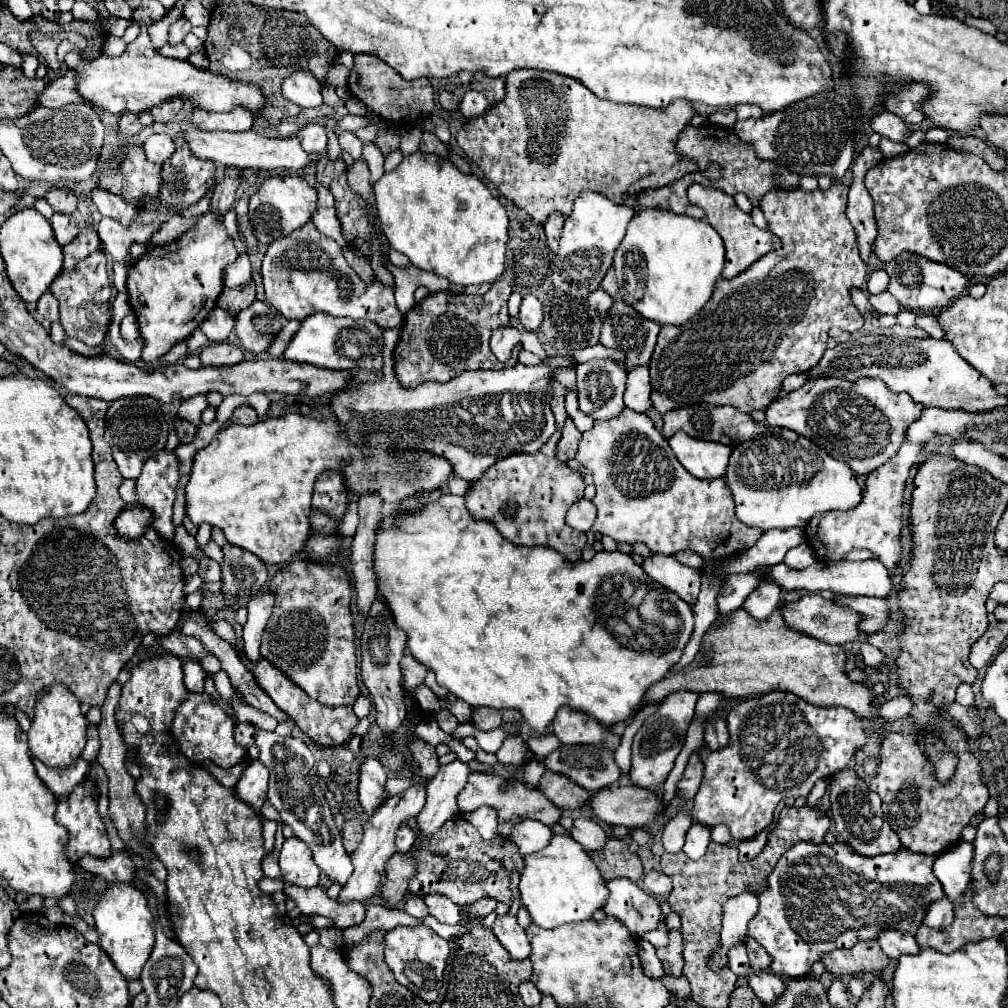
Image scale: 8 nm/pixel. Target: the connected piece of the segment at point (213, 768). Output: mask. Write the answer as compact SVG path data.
M247 758L245 761L237 764L236 766L230 769L223 769L219 766L216 766L214 763L209 760L204 761L204 768L208 771L212 772L214 777L220 782L222 785L232 788L236 786L237 782L242 776L244 769L251 763L251 760Z

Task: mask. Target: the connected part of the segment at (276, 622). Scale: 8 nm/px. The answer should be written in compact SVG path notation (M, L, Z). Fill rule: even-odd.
M292 560L280 566L270 582L270 590L276 592L276 610L262 636L262 656L274 662L310 698L326 706L352 706L360 686L348 574L338 564ZM338 570L342 576L338 576Z

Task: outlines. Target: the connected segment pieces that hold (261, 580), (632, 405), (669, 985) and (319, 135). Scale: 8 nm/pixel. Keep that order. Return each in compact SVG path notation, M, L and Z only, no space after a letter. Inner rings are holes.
M226 544L222 548L222 592L228 600L246 600L258 594L268 582L268 570L262 560L250 552Z
M638 366L638 370L630 370L628 382L626 382L626 392L624 392L624 402L630 410L634 412L648 412L652 408L650 400L650 376L646 366Z
M664 976L662 978L662 984L666 986L666 990L672 994L672 996L676 996L676 998L680 998L680 1000L686 1000L688 996L690 996L690 984L688 984L688 980L682 976L682 978L670 978L670 976Z
M306 124L298 130L296 138L308 154L322 154L326 150L326 130L320 124Z

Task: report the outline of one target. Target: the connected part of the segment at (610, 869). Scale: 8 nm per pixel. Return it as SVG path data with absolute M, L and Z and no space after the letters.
M608 838L606 846L594 854L590 854L594 864L598 866L600 874L604 880L612 878L628 878L632 882L640 882L642 878L642 862L640 858L630 852L628 842L618 840L618 838Z

